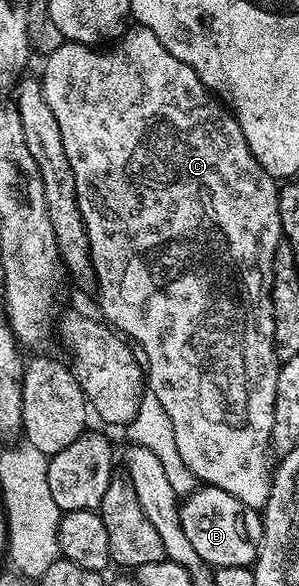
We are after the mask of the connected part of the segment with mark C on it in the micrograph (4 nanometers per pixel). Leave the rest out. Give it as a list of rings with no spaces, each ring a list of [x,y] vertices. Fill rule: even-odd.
[[[139,24],[133,25],[131,28],[125,29],[118,41],[107,48],[93,48],[83,46],[81,42],[69,42],[67,40],[61,41],[59,44],[61,46],[44,62],[42,85],[46,104],[50,104],[50,112],[54,112],[54,116],[58,120],[58,128],[62,132],[62,145],[66,147],[66,160],[70,160],[70,168],[74,168],[76,199],[78,200],[78,208],[82,212],[82,220],[86,224],[88,243],[92,249],[96,290],[98,295],[100,294],[100,310],[104,313],[102,315],[103,321],[119,331],[121,335],[127,336],[133,343],[140,342],[138,350],[146,363],[147,389],[154,396],[158,396],[158,404],[162,404],[162,408],[166,408],[166,416],[170,416],[170,424],[174,428],[174,444],[178,444],[178,456],[182,456],[182,464],[186,464],[186,468],[190,468],[190,472],[194,472],[196,479],[203,485],[222,488],[222,492],[230,492],[230,496],[242,500],[242,504],[249,510],[263,511],[266,500],[270,496],[274,473],[273,467],[271,465],[268,467],[268,456],[270,457],[271,429],[274,428],[275,384],[282,363],[281,359],[276,357],[276,325],[272,311],[272,265],[276,259],[278,244],[282,241],[282,224],[278,216],[280,186],[277,179],[271,178],[262,168],[262,164],[258,164],[258,160],[254,160],[254,156],[246,144],[246,136],[242,136],[242,128],[232,117],[231,110],[216,95],[209,94],[207,88],[202,84],[202,80],[198,80],[194,68],[190,68],[190,64],[182,64],[182,60],[178,60],[178,56],[170,56],[170,52],[166,52],[162,40],[158,40],[158,36],[154,36],[154,32],[150,32],[150,28]]]

